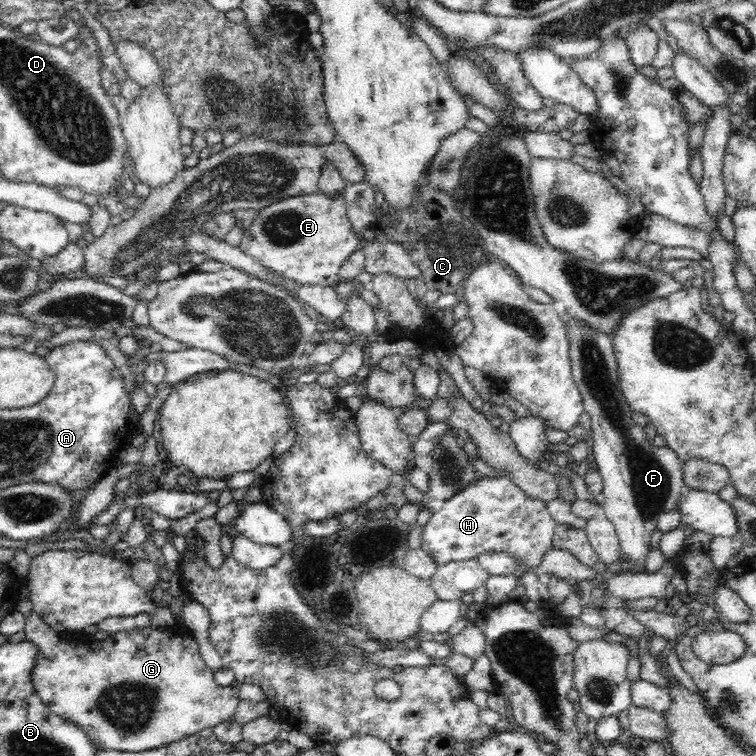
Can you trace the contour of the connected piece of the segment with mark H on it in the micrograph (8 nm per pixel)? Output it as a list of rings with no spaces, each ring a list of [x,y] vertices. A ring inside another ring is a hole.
[[[510,474],[493,478],[478,477],[468,483],[465,489],[458,491],[458,494],[449,498],[438,512],[432,513],[429,521],[424,524],[422,529],[421,549],[434,558],[438,566],[452,561],[458,562],[477,558],[479,554],[492,551],[505,552],[514,557],[515,560],[523,560],[529,568],[534,570],[540,566],[548,546],[551,546],[555,528],[558,525],[548,513],[546,503],[546,501],[538,498],[530,499],[510,479]]]

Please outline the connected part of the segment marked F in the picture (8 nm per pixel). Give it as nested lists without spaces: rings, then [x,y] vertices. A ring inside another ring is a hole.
[[[564,314],[565,324],[567,324],[567,334],[569,335],[571,366],[576,381],[576,386],[580,389],[585,411],[591,416],[594,433],[594,444],[592,444],[593,457],[597,463],[597,469],[603,480],[601,492],[604,516],[608,517],[616,527],[616,532],[620,541],[620,548],[624,558],[631,563],[634,573],[646,573],[645,562],[648,552],[651,551],[650,538],[652,530],[656,529],[656,522],[660,514],[670,512],[679,502],[680,492],[682,492],[683,466],[682,461],[674,450],[664,446],[657,448],[653,442],[648,440],[643,427],[632,421],[633,410],[622,394],[622,389],[618,385],[619,373],[617,359],[614,353],[612,336],[598,333],[590,327],[586,327],[582,321],[574,319],[572,315]]]

